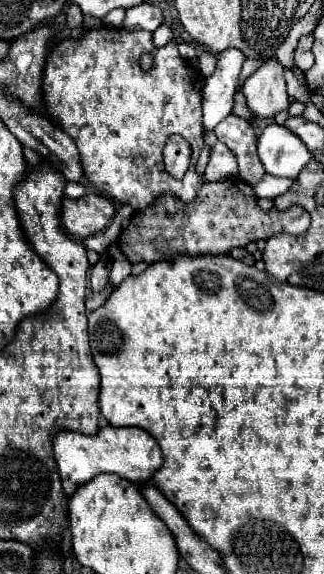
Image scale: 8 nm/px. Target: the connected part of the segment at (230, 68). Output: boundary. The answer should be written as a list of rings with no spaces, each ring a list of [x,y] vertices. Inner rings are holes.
[[[234,48],[218,54],[218,66],[214,74],[206,78],[206,84],[202,88],[202,126],[206,132],[214,130],[220,120],[232,114],[242,62],[244,54]]]

